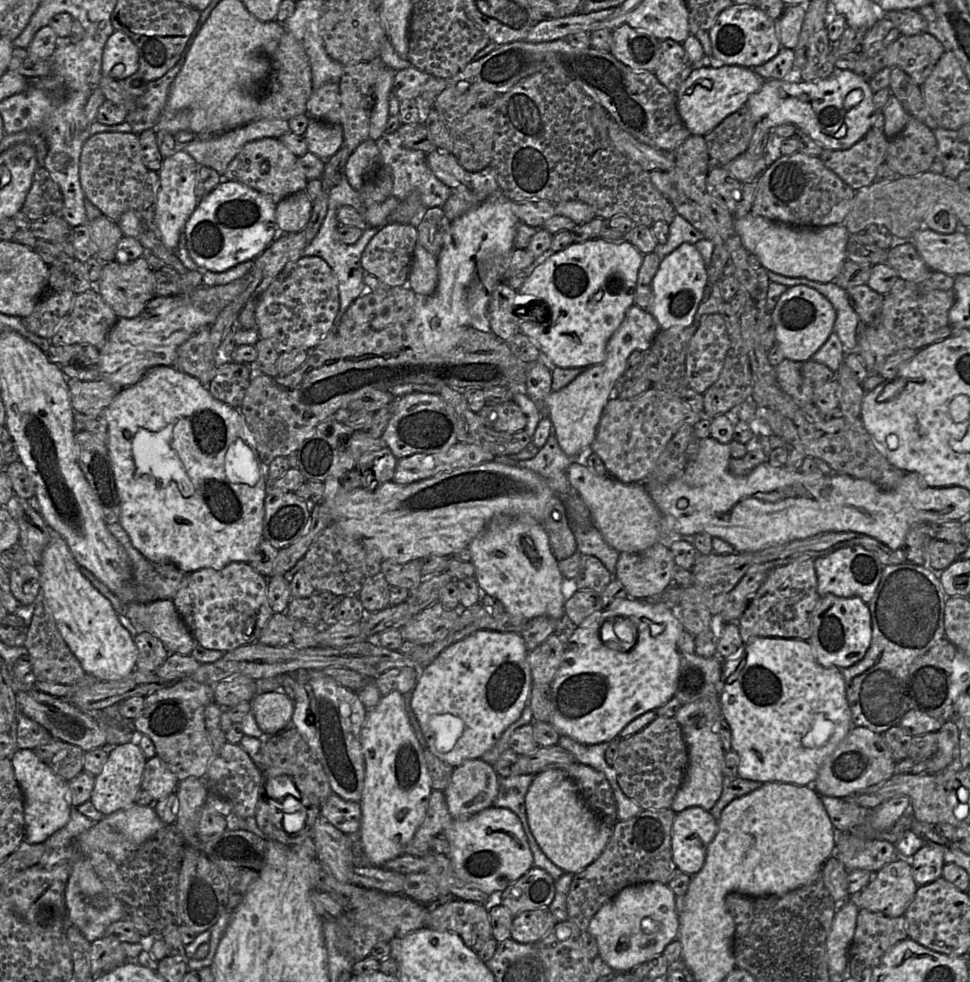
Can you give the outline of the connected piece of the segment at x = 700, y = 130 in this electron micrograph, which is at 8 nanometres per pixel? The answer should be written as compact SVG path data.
M737 65L694 66L689 77L676 92L678 113L691 135L704 137L727 116L746 105L749 96L757 92L764 81L753 68Z

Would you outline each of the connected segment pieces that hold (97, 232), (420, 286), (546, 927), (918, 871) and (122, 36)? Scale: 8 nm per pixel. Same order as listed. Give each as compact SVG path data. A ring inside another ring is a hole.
M102 214L87 223L90 227L90 252L93 257L103 263L115 260L117 244L124 236L117 222Z
M417 244L407 280L409 287L420 296L432 295L438 283L438 267L436 258L423 246Z
M549 908L525 911L514 916L511 939L523 944L535 944L544 938L556 924Z
M927 843L913 855L913 879L918 886L929 884L942 877L944 865L942 847L935 843Z
M115 30L108 38L102 56L102 76L111 77L111 71L118 63L125 66L124 72L117 78L122 81L139 69L139 53L133 41L122 31Z

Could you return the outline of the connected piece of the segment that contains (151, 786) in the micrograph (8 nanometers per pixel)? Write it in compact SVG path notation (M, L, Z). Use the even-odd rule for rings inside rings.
M156 755L146 761L141 788L158 801L175 792L179 780Z

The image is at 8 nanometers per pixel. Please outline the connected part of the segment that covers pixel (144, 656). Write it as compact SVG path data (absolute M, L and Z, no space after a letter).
M148 632L137 633L133 642L138 650L136 669L142 673L155 673L169 651L164 644Z

